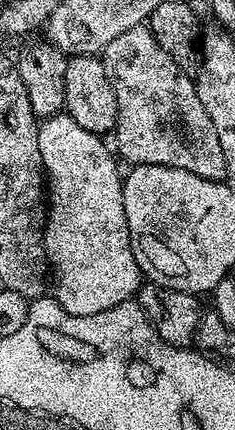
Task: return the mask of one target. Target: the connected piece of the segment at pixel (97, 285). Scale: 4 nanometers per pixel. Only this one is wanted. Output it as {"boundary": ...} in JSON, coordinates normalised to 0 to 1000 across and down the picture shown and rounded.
{"boundary":[[[264,258],[226,272],[196,272],[157,293],[166,314],[166,360],[174,363],[174,391],[183,409],[200,423],[200,502],[191,509],[191,602],[209,612],[217,644],[243,651],[243,681],[234,695],[268,714],[277,728],[302,733],[404,733],[421,723],[455,723],[506,705],[579,693],[587,672],[609,660],[609,637],[600,623],[574,612],[574,593],[557,574],[557,547],[540,537],[540,500],[523,491],[523,402],[498,395],[506,386],[502,367],[485,349],[443,337],[434,321],[417,312],[370,305],[357,295],[336,295],[319,277],[302,277],[294,265]]]}

